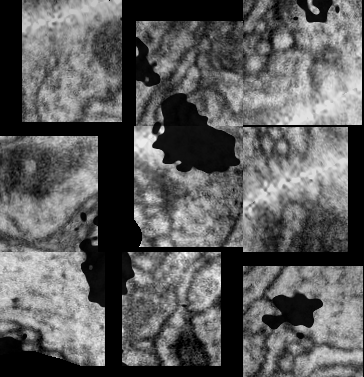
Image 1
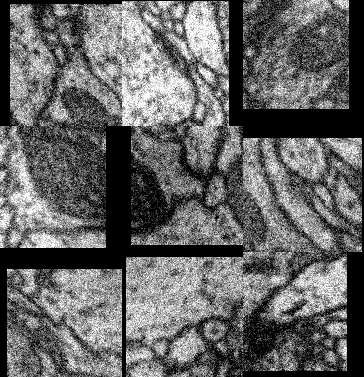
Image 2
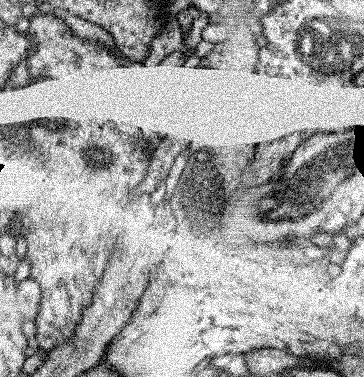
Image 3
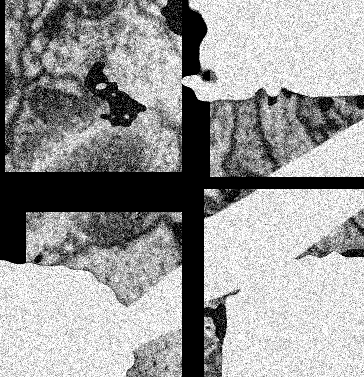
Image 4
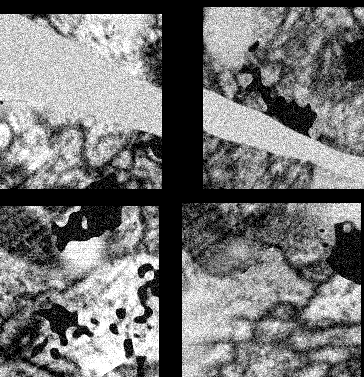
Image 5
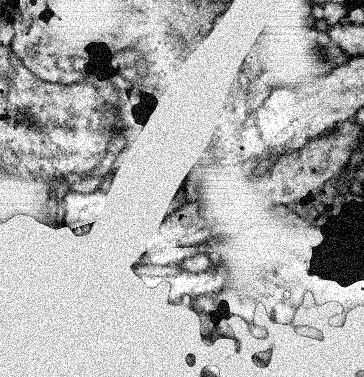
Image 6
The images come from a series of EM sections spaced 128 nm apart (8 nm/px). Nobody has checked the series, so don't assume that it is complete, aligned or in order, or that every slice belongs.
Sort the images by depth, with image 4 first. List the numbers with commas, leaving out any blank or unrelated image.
4, 2, 5, 3, 1, 6

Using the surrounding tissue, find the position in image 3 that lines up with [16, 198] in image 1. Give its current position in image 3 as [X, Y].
[263, 220]

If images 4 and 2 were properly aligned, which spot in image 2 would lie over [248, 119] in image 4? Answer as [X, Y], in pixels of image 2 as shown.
[250, 159]

